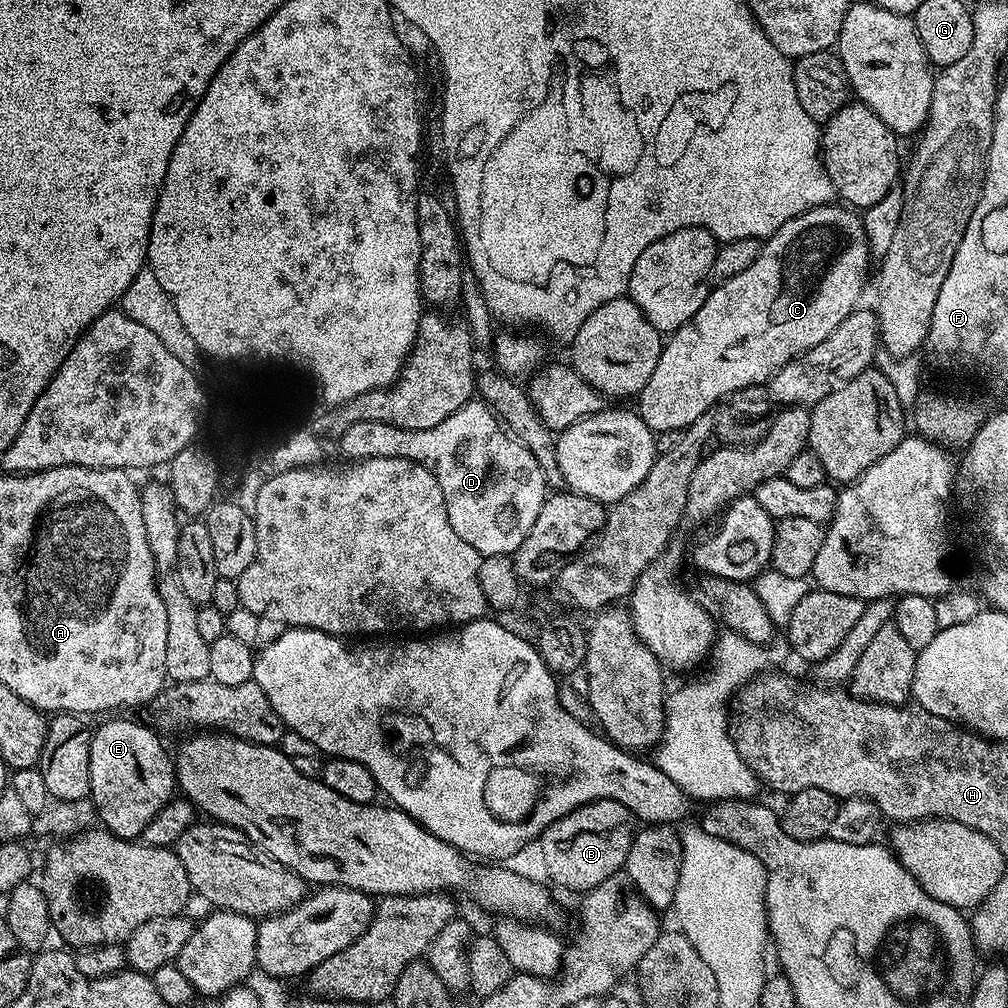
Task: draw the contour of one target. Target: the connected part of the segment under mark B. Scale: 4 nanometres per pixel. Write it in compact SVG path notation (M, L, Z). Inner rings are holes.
M595 800L575 808L570 814L558 818L558 822L550 825L540 835L538 847L540 847L540 860L544 863L544 872L560 888L569 888L572 892L583 894L594 886L606 882L606 878L617 875L624 868L626 858L630 854L632 837L638 831L637 821L630 810L622 806L622 802L613 800Z

